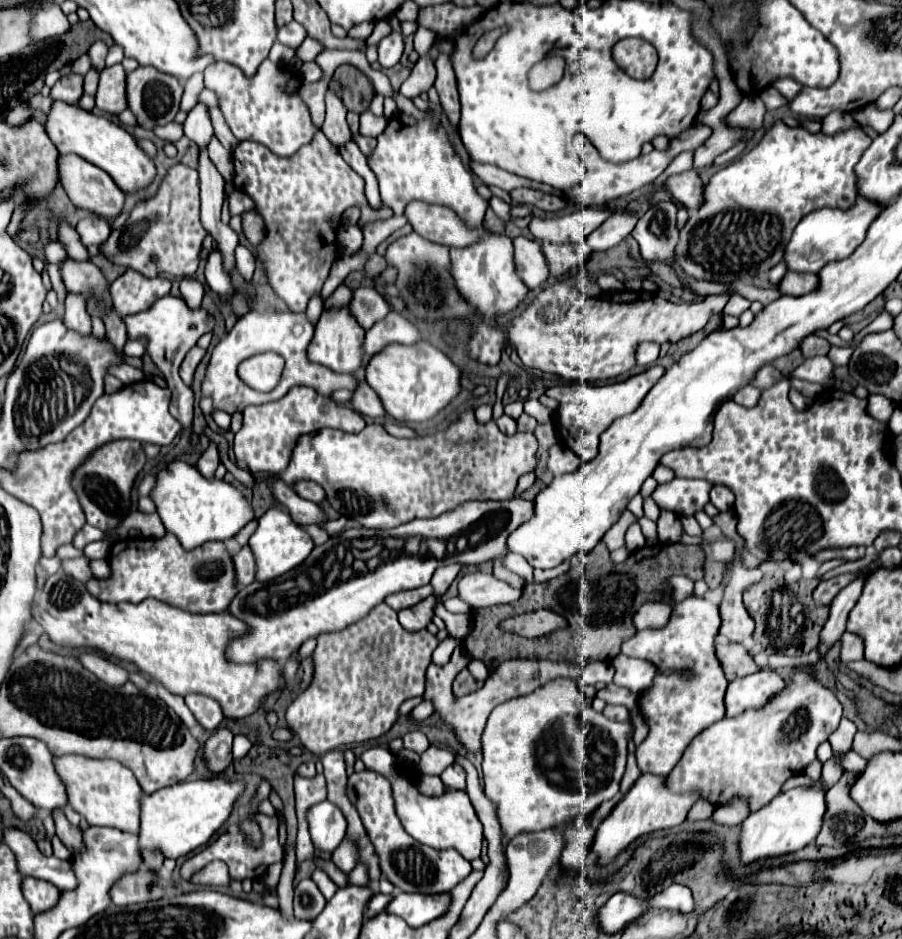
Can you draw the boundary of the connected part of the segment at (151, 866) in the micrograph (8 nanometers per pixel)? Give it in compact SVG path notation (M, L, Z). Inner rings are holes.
M143 851L143 863L149 871L159 871L163 865L163 857L157 851Z

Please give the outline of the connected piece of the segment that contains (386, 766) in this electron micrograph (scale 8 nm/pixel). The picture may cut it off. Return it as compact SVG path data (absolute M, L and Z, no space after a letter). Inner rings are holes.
M371 747L363 751L361 761L365 763L367 769L377 771L389 779L391 789L393 789L393 799L395 799L395 813L401 825L405 827L405 831L413 839L435 849L453 847L465 859L479 857L481 843L483 843L483 827L465 791L450 791L450 795L439 795L439 797L423 795L415 785L415 773L407 773L397 761L397 757L389 749L383 749L383 747Z

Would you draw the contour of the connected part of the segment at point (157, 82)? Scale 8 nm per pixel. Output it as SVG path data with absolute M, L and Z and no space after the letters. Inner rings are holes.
M137 67L133 73L127 75L129 109L135 113L143 129L153 129L155 125L167 125L169 121L173 121L179 111L181 95L183 95L183 83L173 75L157 71L155 67Z

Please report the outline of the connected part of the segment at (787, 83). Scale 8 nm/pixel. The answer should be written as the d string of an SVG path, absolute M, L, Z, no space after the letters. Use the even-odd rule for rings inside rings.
M791 77L777 79L777 81L773 83L773 87L775 87L775 89L779 89L787 99L793 99L793 97L803 89L803 85L801 85L801 83L797 83L797 81L795 81L795 79L791 79Z

